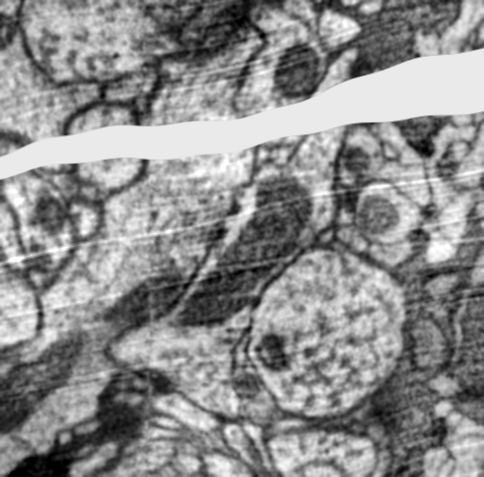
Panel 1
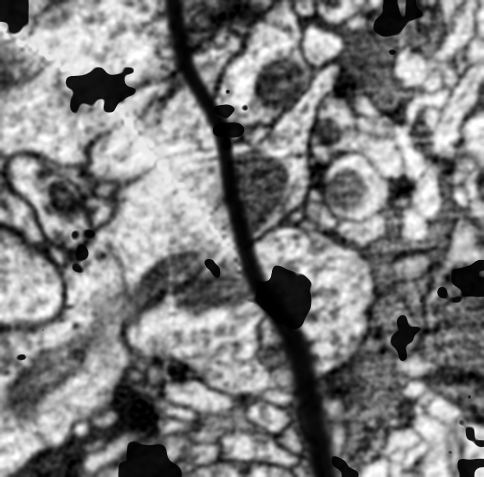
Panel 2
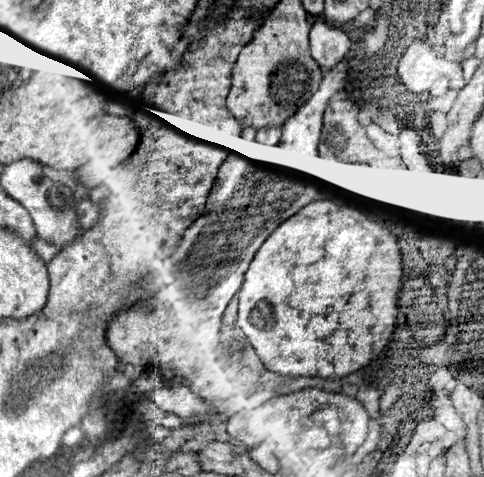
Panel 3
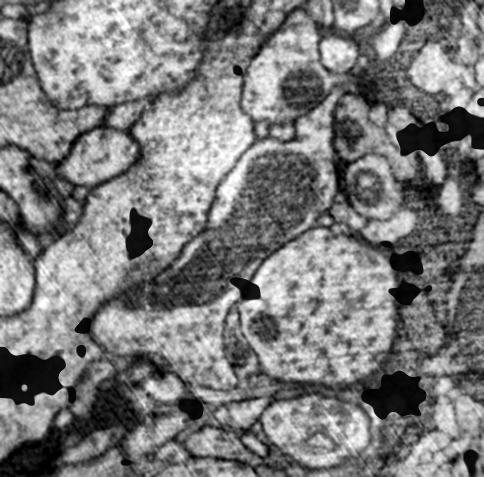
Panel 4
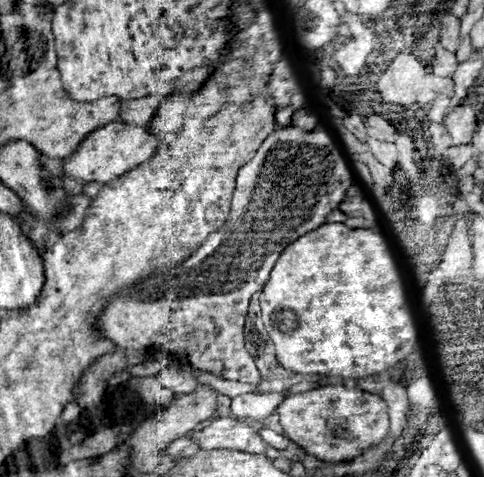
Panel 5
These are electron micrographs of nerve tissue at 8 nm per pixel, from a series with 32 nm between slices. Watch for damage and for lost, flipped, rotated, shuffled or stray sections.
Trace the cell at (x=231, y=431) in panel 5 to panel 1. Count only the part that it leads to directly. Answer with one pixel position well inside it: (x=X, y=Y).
(x=217, y=465)

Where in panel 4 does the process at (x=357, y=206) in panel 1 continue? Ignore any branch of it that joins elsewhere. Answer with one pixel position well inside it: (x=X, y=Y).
(x=371, y=190)

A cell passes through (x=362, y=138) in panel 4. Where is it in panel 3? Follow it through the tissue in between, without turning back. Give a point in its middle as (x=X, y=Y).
(x=342, y=141)

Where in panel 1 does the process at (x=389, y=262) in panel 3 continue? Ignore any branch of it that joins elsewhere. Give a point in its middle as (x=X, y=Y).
(x=329, y=335)

